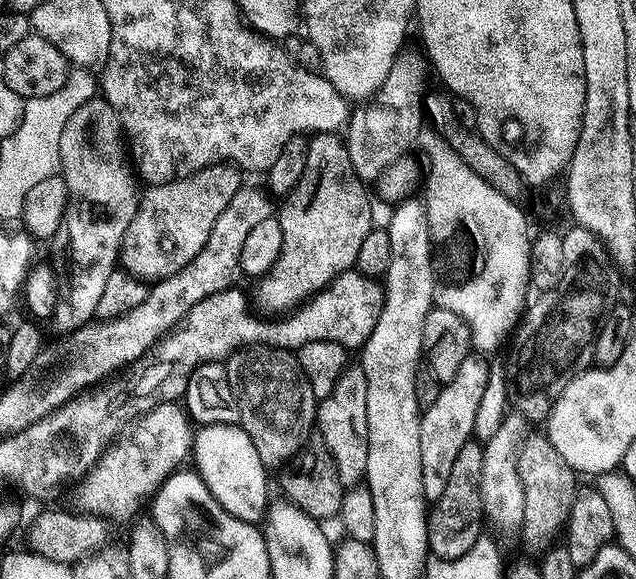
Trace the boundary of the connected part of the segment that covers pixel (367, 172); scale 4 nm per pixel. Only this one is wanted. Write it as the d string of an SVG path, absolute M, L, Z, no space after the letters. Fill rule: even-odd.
M397 61L390 67L390 75L386 75L386 83L382 83L380 90L351 110L346 126L346 144L350 163L362 182L376 183L396 160L409 152L407 149L412 144L412 148L417 144L421 136L420 123L424 121L422 100L426 93L424 79L419 73L416 62Z

